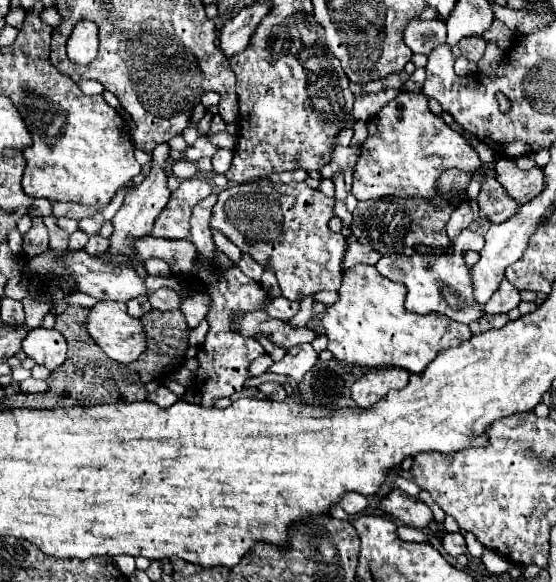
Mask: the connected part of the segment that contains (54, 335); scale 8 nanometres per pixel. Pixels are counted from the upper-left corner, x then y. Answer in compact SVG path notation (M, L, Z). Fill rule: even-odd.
M34 328L22 340L22 350L28 358L36 360L36 364L46 366L48 370L58 368L66 360L66 340L58 330L50 328Z

